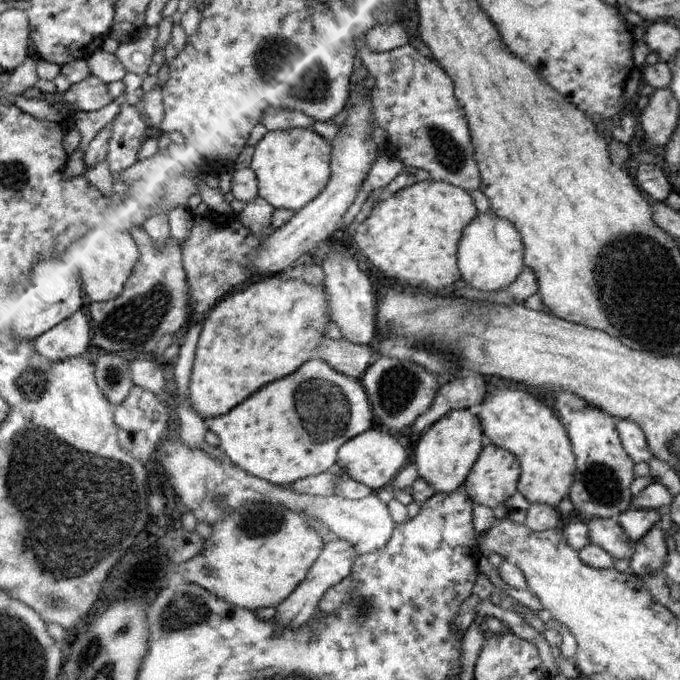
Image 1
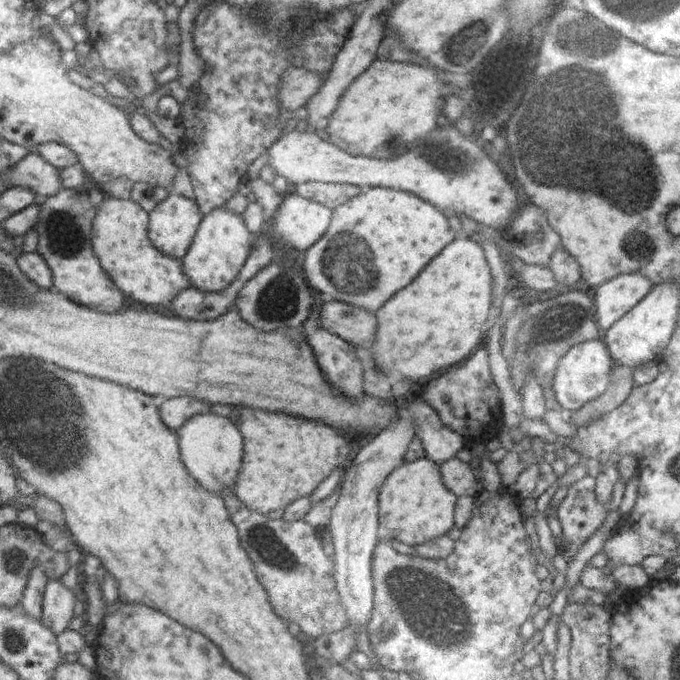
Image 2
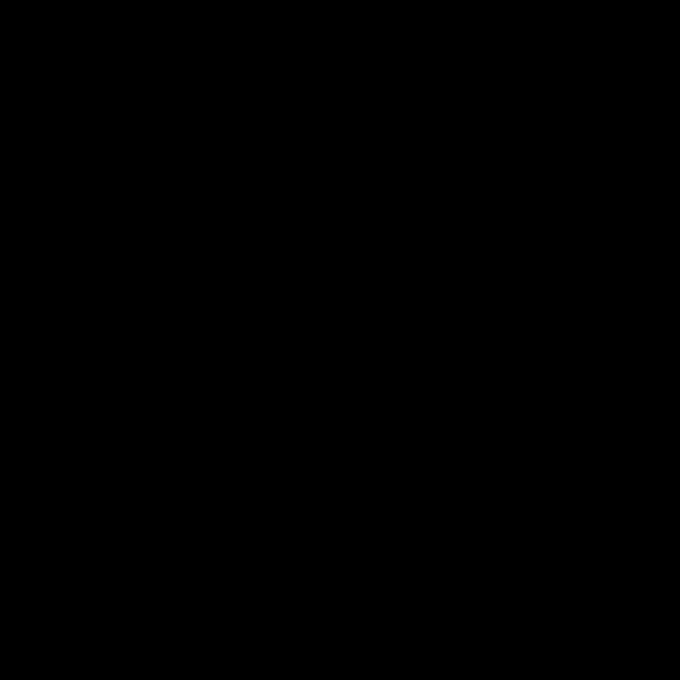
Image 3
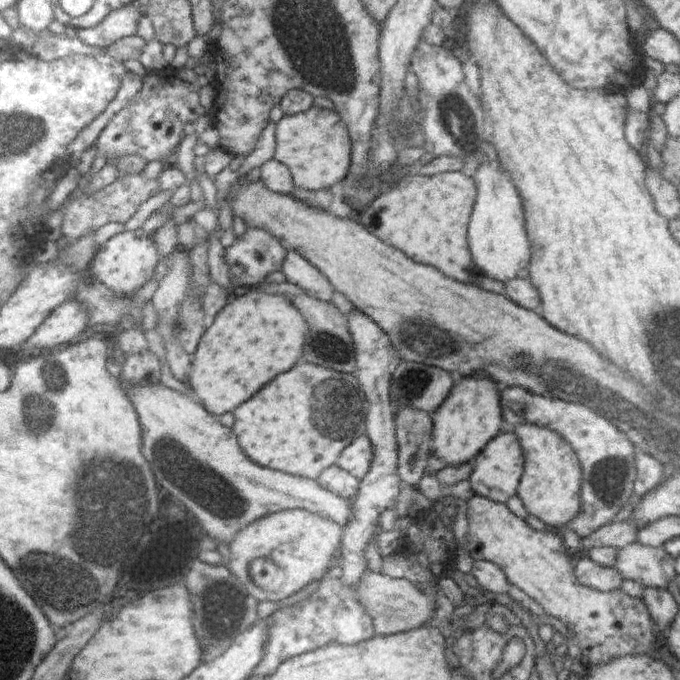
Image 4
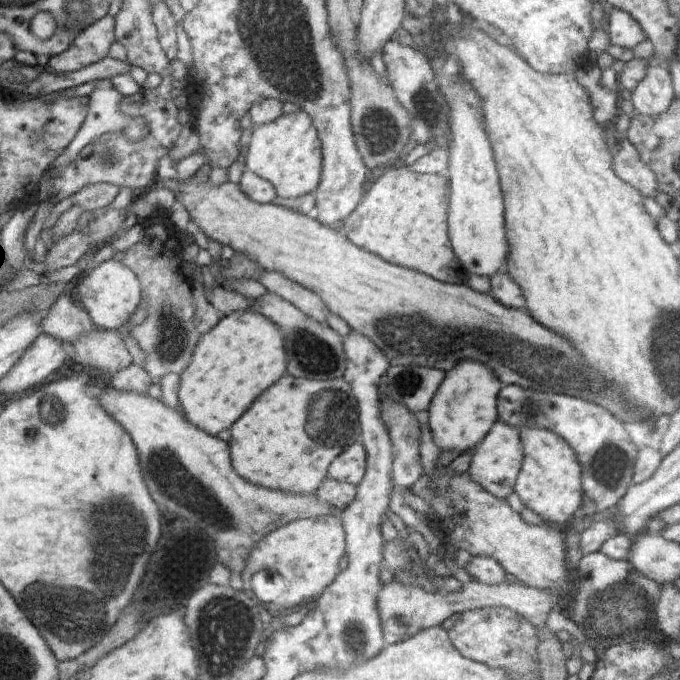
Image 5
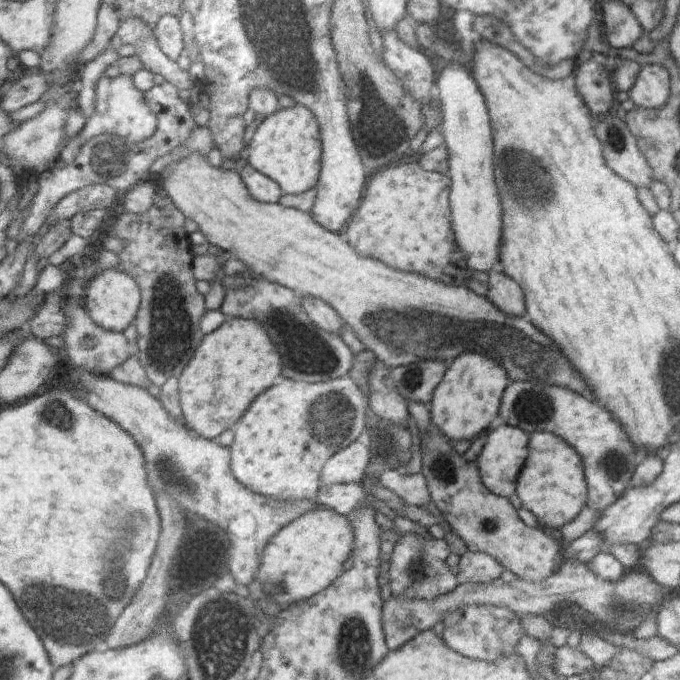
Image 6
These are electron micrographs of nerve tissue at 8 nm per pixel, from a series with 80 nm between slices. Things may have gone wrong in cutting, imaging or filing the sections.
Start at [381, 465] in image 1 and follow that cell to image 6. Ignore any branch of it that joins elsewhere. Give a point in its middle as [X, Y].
[348, 465]

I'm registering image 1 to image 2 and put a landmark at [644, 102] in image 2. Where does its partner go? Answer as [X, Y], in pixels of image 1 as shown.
[10, 530]

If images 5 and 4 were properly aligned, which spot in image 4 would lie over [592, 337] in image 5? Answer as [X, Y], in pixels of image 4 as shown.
[605, 346]

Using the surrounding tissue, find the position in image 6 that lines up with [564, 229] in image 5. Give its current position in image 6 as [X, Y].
[564, 229]

